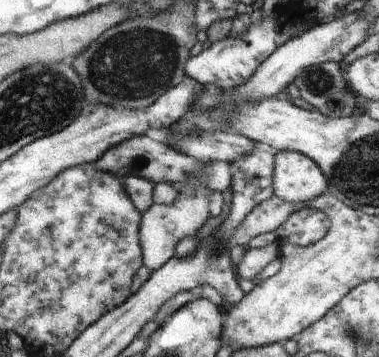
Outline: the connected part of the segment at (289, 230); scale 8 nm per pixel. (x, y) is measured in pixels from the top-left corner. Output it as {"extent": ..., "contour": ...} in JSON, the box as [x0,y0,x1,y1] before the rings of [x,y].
{"extent":[275,208,330,246],"contour":[[[315,208],[293,212],[281,227],[275,230],[280,245],[310,246],[321,241],[330,229],[329,215]]]}

